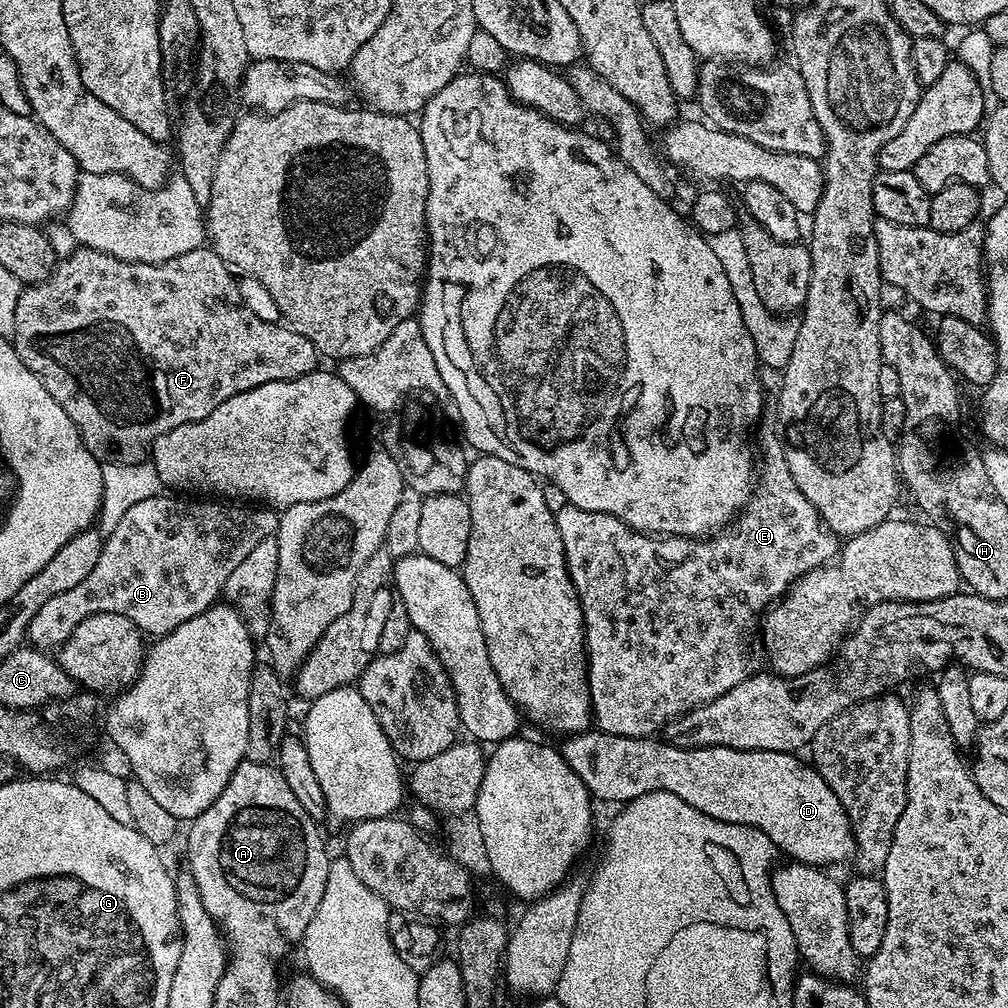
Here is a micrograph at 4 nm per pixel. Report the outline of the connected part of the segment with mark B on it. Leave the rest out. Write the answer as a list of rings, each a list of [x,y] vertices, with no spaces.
[[[161,494],[154,498],[146,498],[146,502],[138,502],[132,509],[126,510],[122,522],[118,522],[118,526],[114,526],[114,534],[104,536],[102,554],[98,557],[94,570],[90,570],[90,574],[86,574],[86,578],[82,578],[82,582],[78,582],[78,586],[73,586],[71,590],[65,590],[63,594],[50,598],[50,602],[45,602],[42,610],[38,610],[38,614],[34,614],[34,618],[30,618],[30,626],[28,627],[28,635],[26,637],[27,643],[31,647],[41,650],[59,649],[60,645],[66,642],[66,638],[70,638],[70,634],[74,634],[74,626],[78,626],[78,622],[103,612],[106,614],[122,614],[122,618],[130,618],[130,622],[137,624],[141,632],[152,638],[164,636],[170,630],[182,626],[182,622],[190,622],[190,618],[202,614],[207,608],[211,608],[213,604],[221,599],[226,586],[226,578],[230,578],[230,574],[234,574],[236,567],[246,559],[246,554],[250,554],[250,550],[254,550],[254,546],[258,546],[258,542],[275,536],[276,529],[280,526],[280,517],[271,507],[244,506],[248,508],[239,508],[236,504],[239,503],[217,502],[212,498],[181,498],[176,494]]]

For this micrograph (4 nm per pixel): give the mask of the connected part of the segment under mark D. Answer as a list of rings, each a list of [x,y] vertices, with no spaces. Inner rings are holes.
[[[599,730],[577,732],[563,741],[562,755],[570,770],[582,778],[589,796],[597,801],[605,800],[608,804],[623,806],[628,801],[642,794],[651,792],[669,792],[682,802],[694,806],[694,810],[702,810],[702,814],[710,814],[710,818],[718,818],[718,822],[745,824],[751,828],[762,830],[766,838],[785,857],[798,864],[813,866],[832,866],[843,860],[851,861],[856,851],[856,843],[852,837],[852,823],[842,810],[842,804],[826,786],[826,782],[816,773],[811,763],[804,764],[799,755],[790,752],[771,752],[770,750],[746,750],[745,748],[697,748],[681,746],[667,739],[651,736],[619,736]]]

